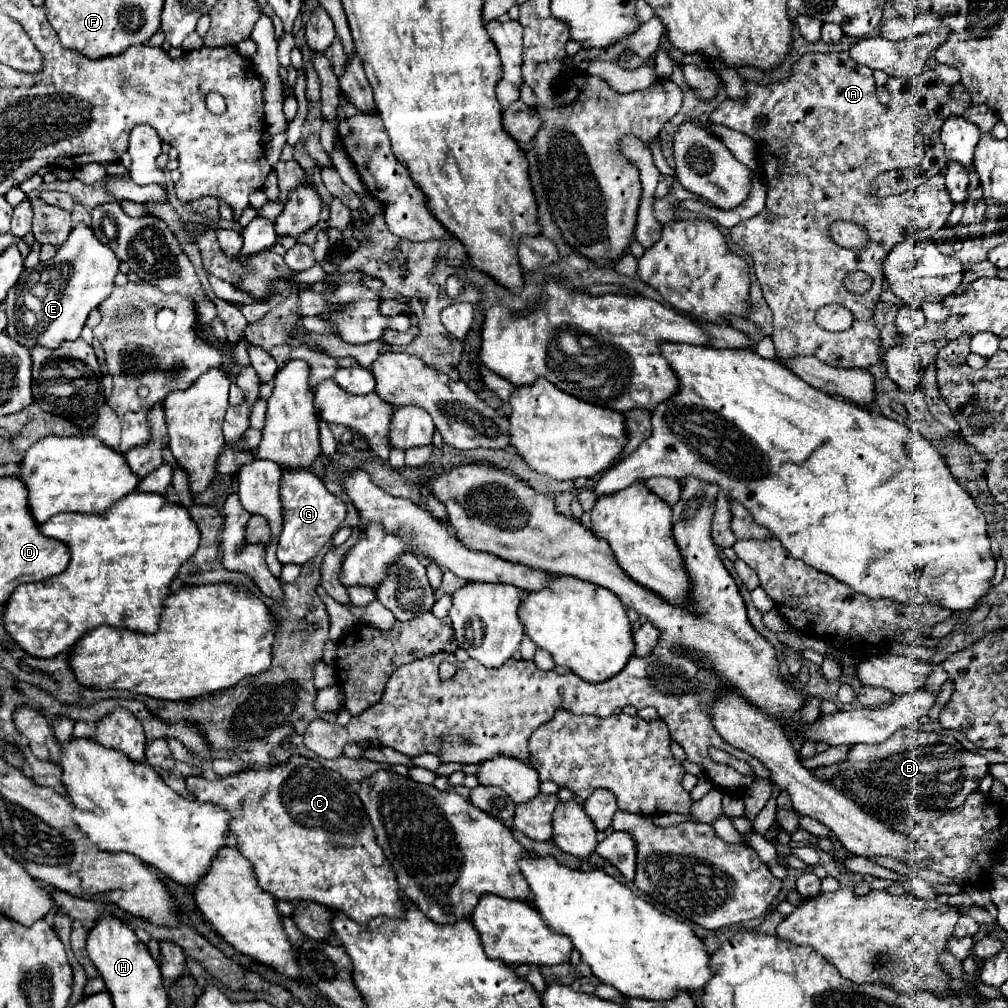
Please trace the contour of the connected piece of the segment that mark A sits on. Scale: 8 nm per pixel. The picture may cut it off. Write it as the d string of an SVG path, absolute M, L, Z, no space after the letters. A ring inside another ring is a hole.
M848 52L804 54L792 64L792 74L786 80L772 84L744 80L744 88L746 96L726 98L710 114L710 122L748 134L758 142L760 148L762 180L766 184L766 208L762 214L732 226L730 236L754 260L756 278L762 284L764 298L774 312L772 340L778 352L778 360L786 364L788 360L800 356L814 356L836 368L870 368L878 362L882 346L880 330L874 322L874 308L884 282L882 262L898 242L928 240L938 228L946 224L954 202L948 196L945 178L937 174L924 186L898 196L878 198L870 192L870 184L880 172L898 170L902 168L902 162L922 160L922 134L912 124L900 120L888 106L880 104L872 70L854 62ZM760 116L768 118L766 128L758 128ZM836 220L862 226L868 236L864 248L850 250L838 246L830 236L830 226ZM854 270L864 270L872 276L872 288L866 294L856 296L844 288L844 276ZM826 304L842 304L854 314L854 324L850 330L826 332L816 324L814 314Z

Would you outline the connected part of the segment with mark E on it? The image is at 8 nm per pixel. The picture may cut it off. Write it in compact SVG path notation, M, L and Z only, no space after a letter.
M84 222L76 224L66 242L58 246L56 256L48 262L40 262L36 268L26 268L20 280L8 290L2 302L8 314L6 332L26 348L46 346L58 348L64 340L76 340L90 314L104 298L114 290L114 278L120 272L120 260L116 254L100 244L94 230Z

